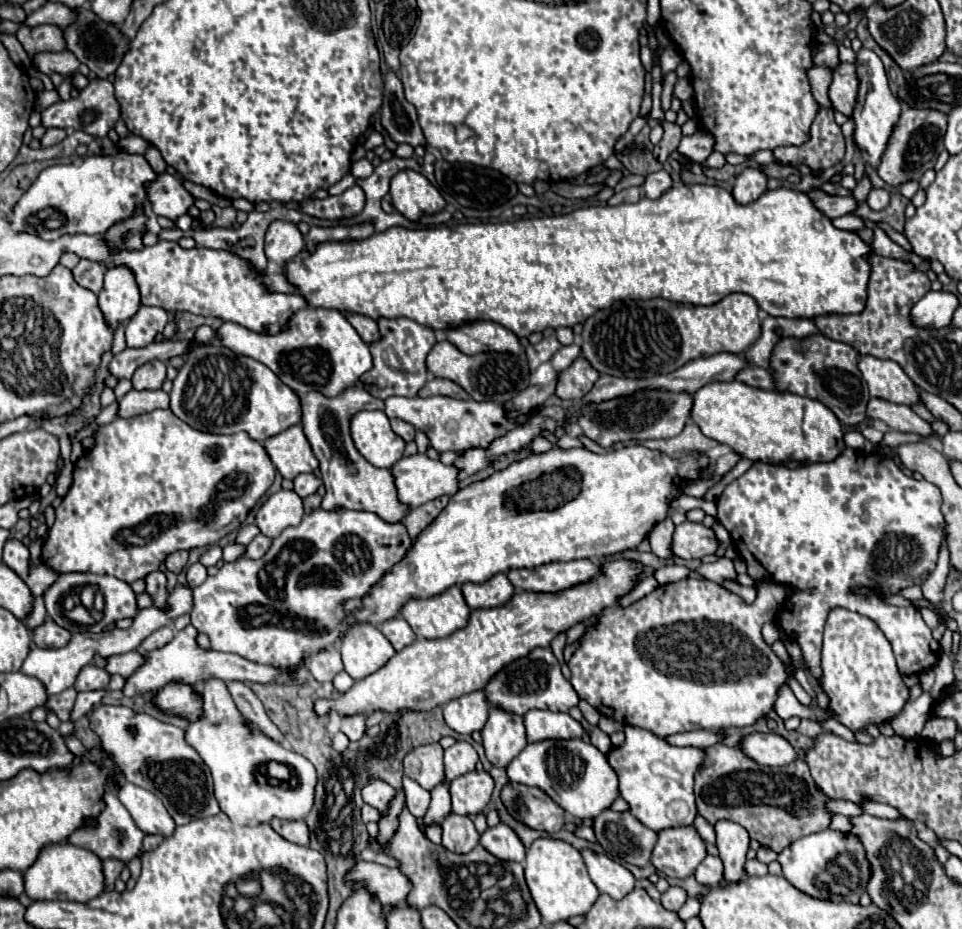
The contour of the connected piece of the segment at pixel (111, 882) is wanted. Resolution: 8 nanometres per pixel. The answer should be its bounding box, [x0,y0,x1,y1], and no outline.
[103,860,123,890]

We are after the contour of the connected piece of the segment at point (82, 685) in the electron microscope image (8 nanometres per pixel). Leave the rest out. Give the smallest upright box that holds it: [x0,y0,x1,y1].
[73,664,109,692]

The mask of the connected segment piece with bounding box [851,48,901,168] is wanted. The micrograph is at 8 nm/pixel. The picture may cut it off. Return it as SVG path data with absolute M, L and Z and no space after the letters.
M861 48L857 52L855 70L857 70L857 80L859 80L859 90L857 90L855 110L851 114L851 118L855 122L853 138L863 154L863 160L869 162L873 168L877 168L877 158L881 158L881 150L885 150L885 142L889 140L889 130L893 130L893 122L897 122L897 114L901 114L901 104L891 94L891 90L887 86L883 62L879 60L879 56L873 50Z

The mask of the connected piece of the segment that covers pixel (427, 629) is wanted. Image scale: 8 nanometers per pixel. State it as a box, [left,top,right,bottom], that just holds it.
[401,586,469,638]

